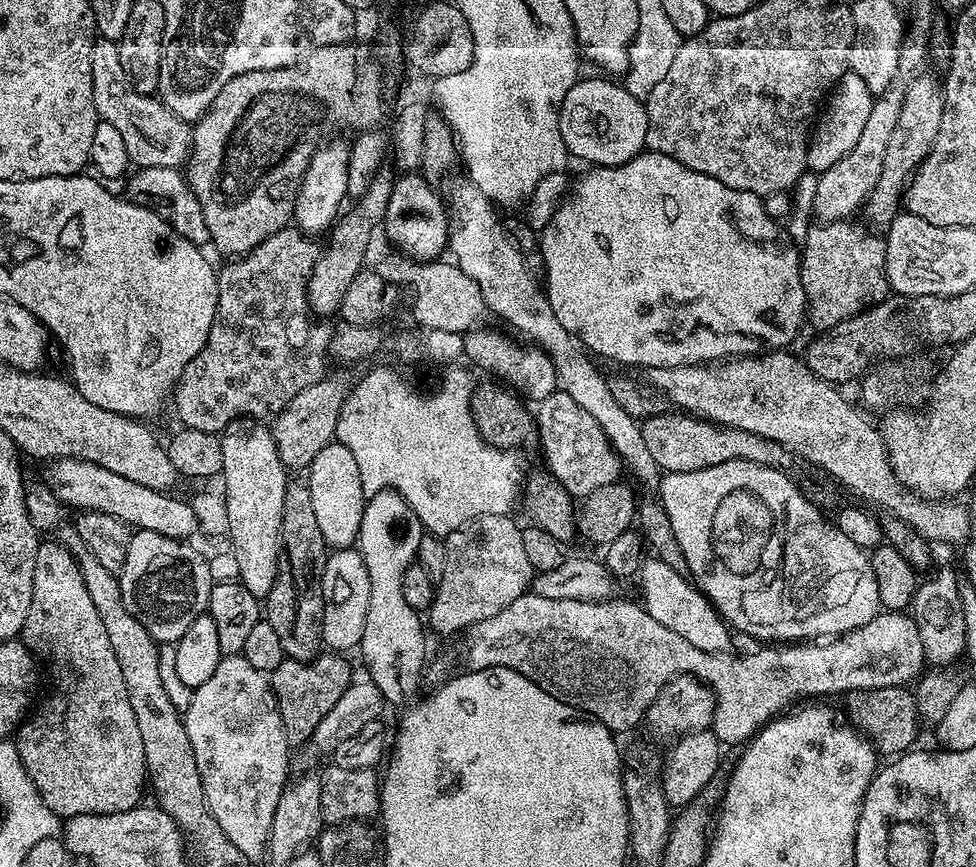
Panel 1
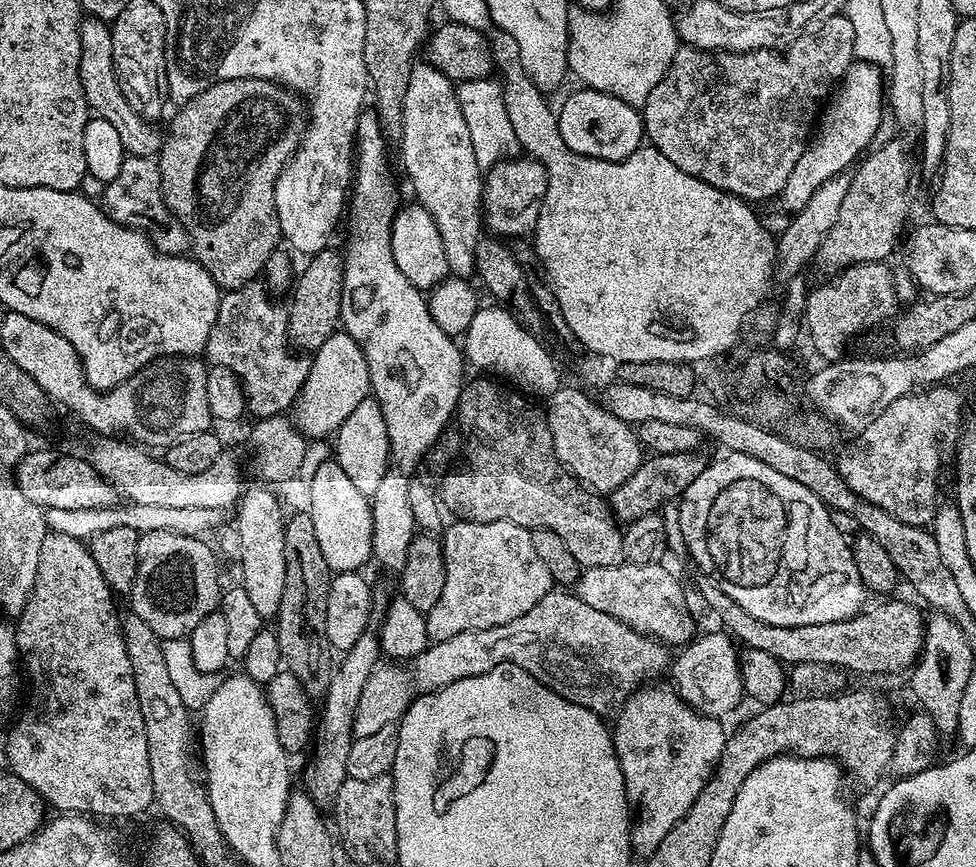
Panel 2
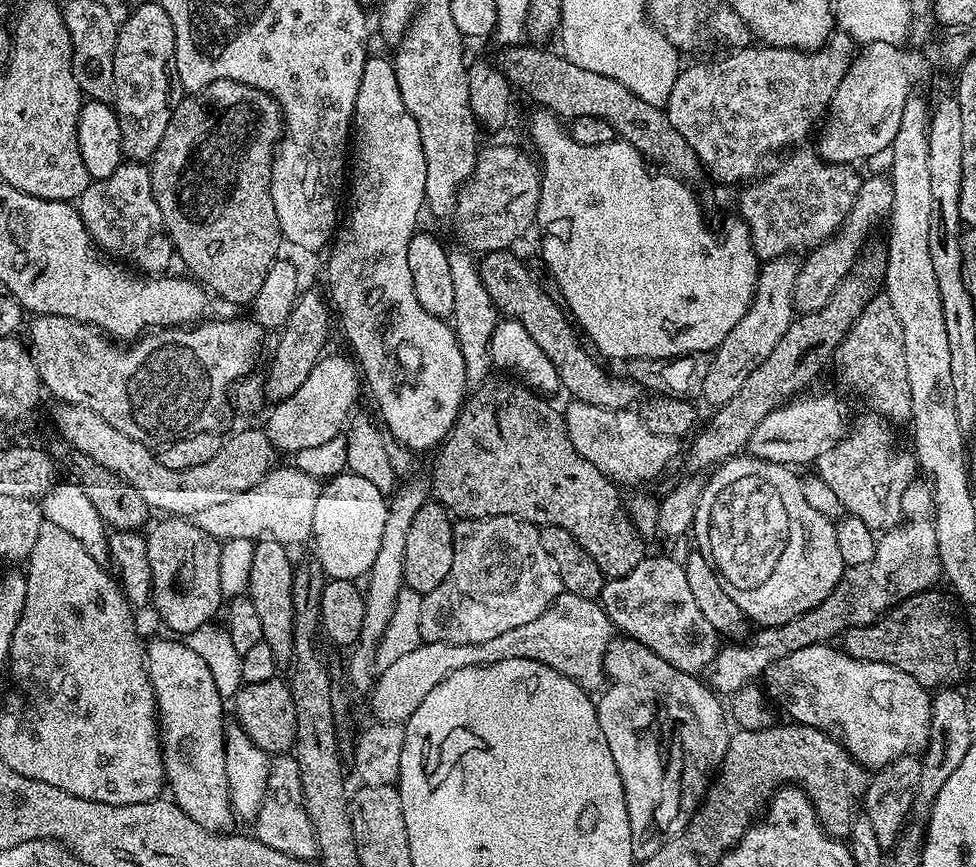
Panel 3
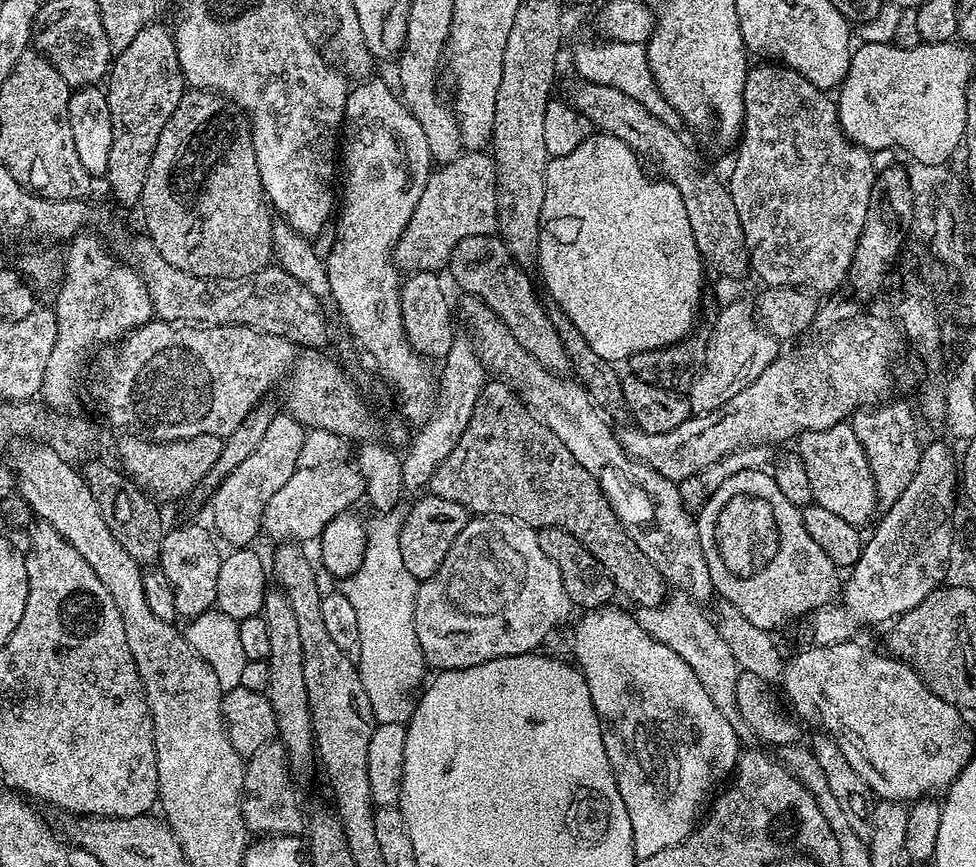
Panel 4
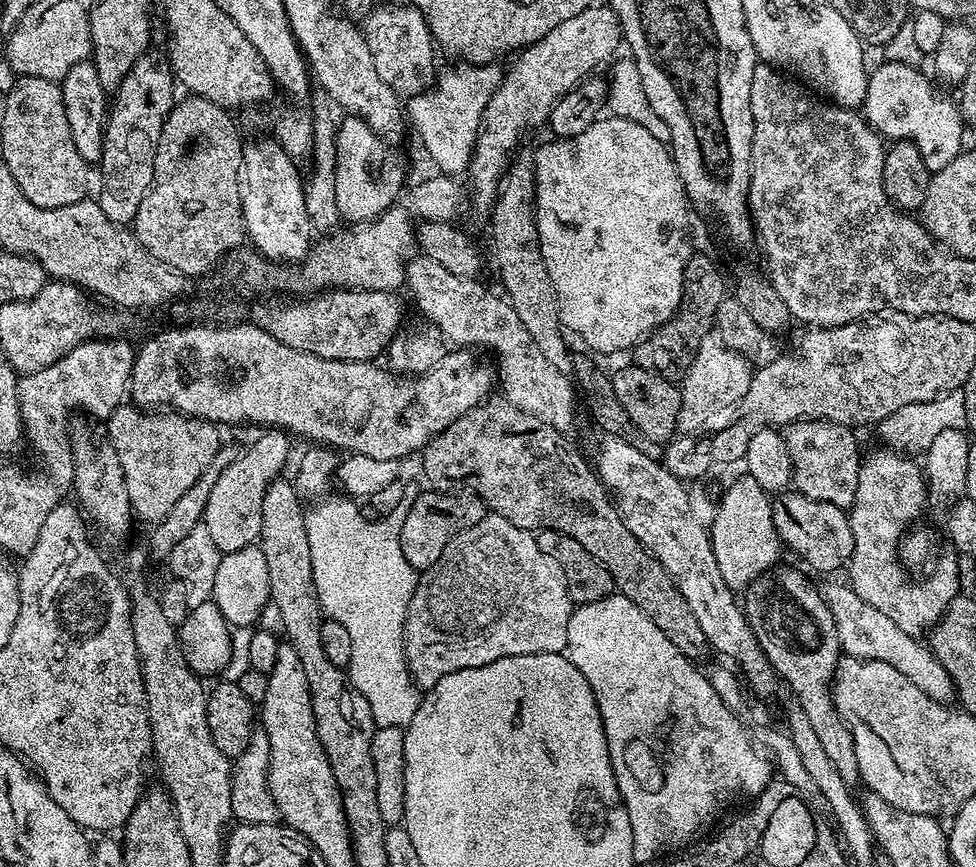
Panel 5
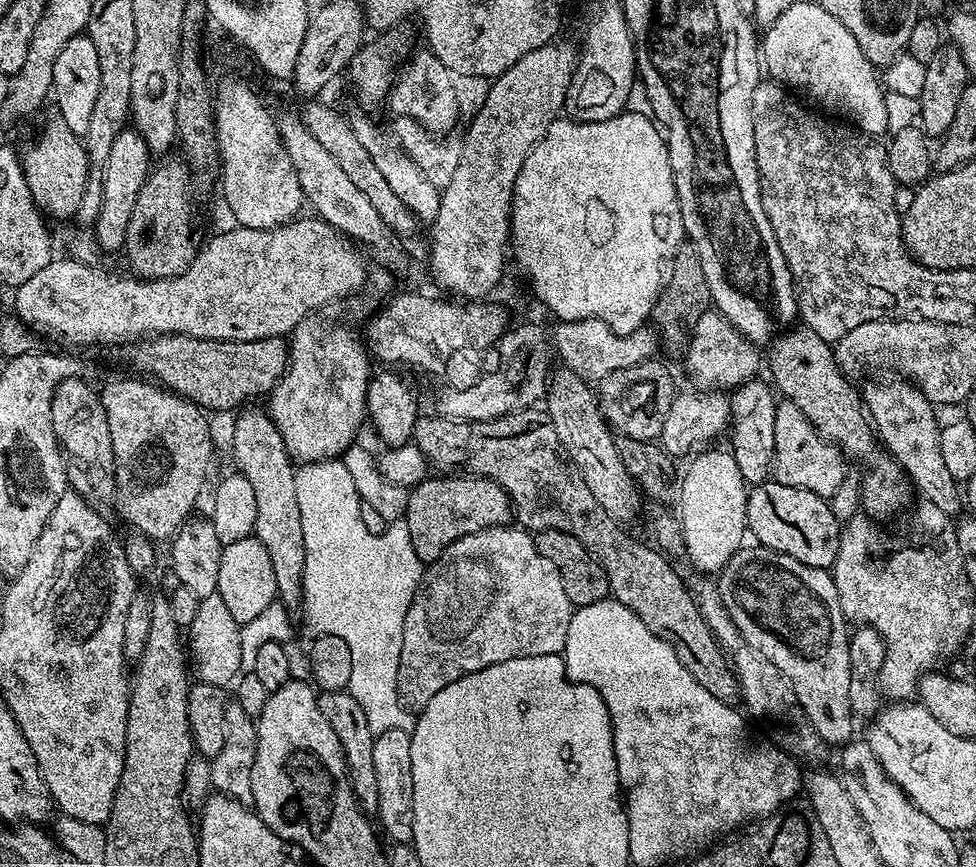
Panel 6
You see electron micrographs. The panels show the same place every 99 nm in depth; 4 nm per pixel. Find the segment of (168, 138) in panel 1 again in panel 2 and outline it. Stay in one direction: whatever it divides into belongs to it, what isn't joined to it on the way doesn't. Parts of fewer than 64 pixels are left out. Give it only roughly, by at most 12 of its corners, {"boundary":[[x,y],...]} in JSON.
{"boundary":[[81,23],[88,107],[130,156],[159,157],[164,136],[126,102],[111,27]]}

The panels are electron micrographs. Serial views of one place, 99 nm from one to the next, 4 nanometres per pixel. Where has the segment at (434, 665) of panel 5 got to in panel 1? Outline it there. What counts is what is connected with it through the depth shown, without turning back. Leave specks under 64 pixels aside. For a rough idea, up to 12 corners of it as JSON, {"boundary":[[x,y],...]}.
{"boundary":[[511,515],[443,537],[446,570],[426,613],[463,633],[529,591]]}

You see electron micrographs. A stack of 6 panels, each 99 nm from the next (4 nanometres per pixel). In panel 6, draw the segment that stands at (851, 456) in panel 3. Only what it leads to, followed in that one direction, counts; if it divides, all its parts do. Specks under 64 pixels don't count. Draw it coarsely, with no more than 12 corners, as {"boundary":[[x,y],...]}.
{"boundary":[[784,398],[771,479],[830,498],[846,471],[837,445]]}

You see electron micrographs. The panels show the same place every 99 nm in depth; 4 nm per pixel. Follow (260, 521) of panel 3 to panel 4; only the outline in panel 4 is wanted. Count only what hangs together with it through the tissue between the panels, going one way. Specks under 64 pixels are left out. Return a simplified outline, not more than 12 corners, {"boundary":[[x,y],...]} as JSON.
{"boundary":[[346,460],[299,465],[272,496],[263,531],[319,539],[363,497]]}

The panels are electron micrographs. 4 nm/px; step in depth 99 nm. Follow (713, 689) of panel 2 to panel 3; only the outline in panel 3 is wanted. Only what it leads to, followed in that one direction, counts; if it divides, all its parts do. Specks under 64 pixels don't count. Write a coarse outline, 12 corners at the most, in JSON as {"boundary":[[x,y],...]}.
{"boundary":[[914,482],[902,519],[868,564],[820,604],[728,644],[710,684],[731,694],[778,658],[927,593],[942,576],[932,485]]}

